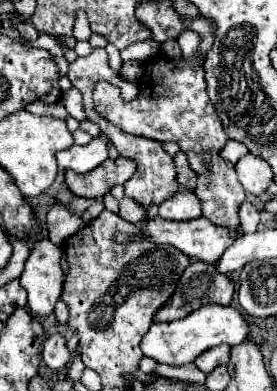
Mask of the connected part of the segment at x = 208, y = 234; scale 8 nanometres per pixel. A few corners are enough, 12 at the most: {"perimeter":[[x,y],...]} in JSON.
{"perimeter":[[200,216],[148,220],[138,236],[216,264],[240,234]]}

